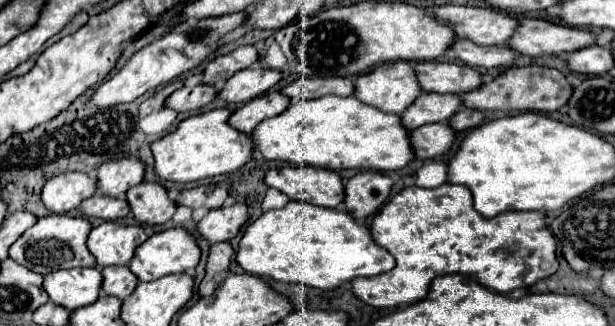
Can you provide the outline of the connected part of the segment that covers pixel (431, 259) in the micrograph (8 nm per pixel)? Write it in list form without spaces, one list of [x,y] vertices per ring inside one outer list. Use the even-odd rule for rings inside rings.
[[[443,184],[435,190],[427,190],[419,186],[401,190],[373,218],[371,236],[379,246],[389,250],[397,260],[397,266],[393,270],[379,276],[357,278],[357,282],[353,282],[355,296],[375,308],[419,302],[429,292],[431,282],[445,274],[459,274],[459,272],[475,274],[479,278],[479,284],[491,290],[497,290],[501,294],[507,294],[521,286],[533,286],[537,280],[543,280],[555,274],[559,266],[557,252],[555,252],[557,242],[549,232],[545,224],[545,216],[541,212],[503,212],[495,218],[483,218],[473,208],[471,192],[463,184]]]

